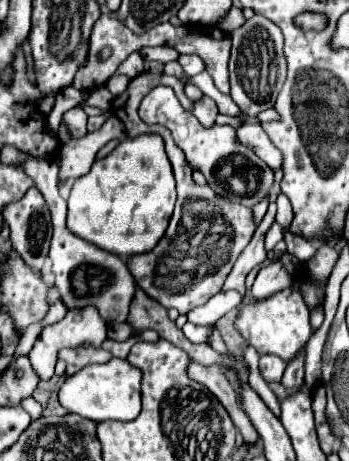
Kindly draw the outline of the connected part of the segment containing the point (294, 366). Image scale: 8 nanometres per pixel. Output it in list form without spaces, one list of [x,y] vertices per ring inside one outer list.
[[[301,350],[293,360],[287,362],[287,368],[285,368],[285,374],[283,374],[283,380],[281,380],[287,388],[301,388],[303,364],[305,364],[305,350]]]

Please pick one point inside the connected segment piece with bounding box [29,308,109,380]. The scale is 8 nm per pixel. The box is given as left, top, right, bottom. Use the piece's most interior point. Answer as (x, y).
(77, 327)

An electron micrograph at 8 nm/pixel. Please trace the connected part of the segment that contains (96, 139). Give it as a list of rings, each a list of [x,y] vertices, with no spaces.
[[[111,116],[101,130],[87,132],[83,138],[71,138],[61,148],[61,168],[59,180],[73,182],[81,174],[87,174],[95,162],[97,152],[113,138],[125,138],[123,122],[117,116]]]

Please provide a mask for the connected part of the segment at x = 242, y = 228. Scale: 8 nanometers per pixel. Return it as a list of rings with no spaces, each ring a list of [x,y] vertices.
[[[167,152],[177,180],[177,204],[165,236],[145,254],[129,256],[127,266],[137,286],[165,308],[177,308],[187,314],[195,306],[205,304],[211,296],[221,292],[225,276],[231,272],[235,260],[253,238],[257,224],[249,208],[235,204],[235,208],[215,208],[217,194],[209,186],[197,186],[191,178],[191,166],[183,152]]]

